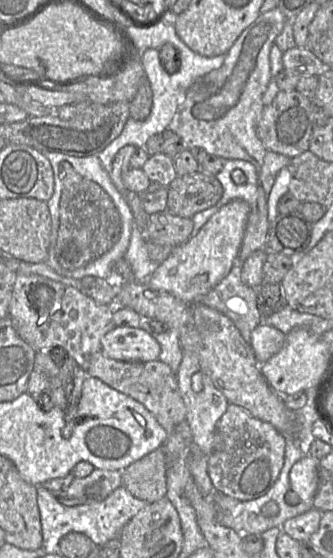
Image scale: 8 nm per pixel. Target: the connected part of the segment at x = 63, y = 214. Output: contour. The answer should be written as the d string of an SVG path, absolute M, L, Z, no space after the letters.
M63 162L64 189L60 203L60 227L55 246L49 245L48 257L52 269L62 276L83 267L109 250L120 234L120 213L116 203L95 183L74 171L68 162Z

